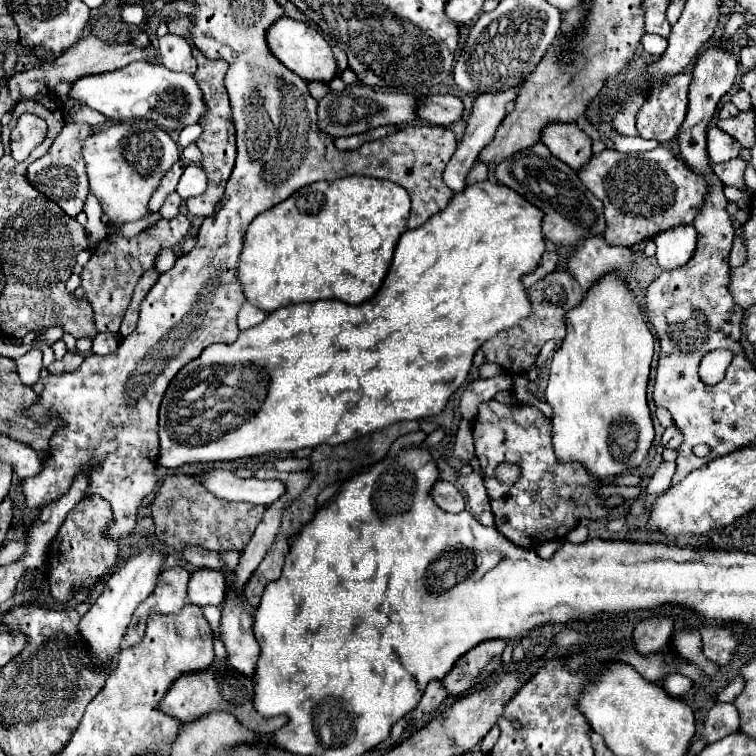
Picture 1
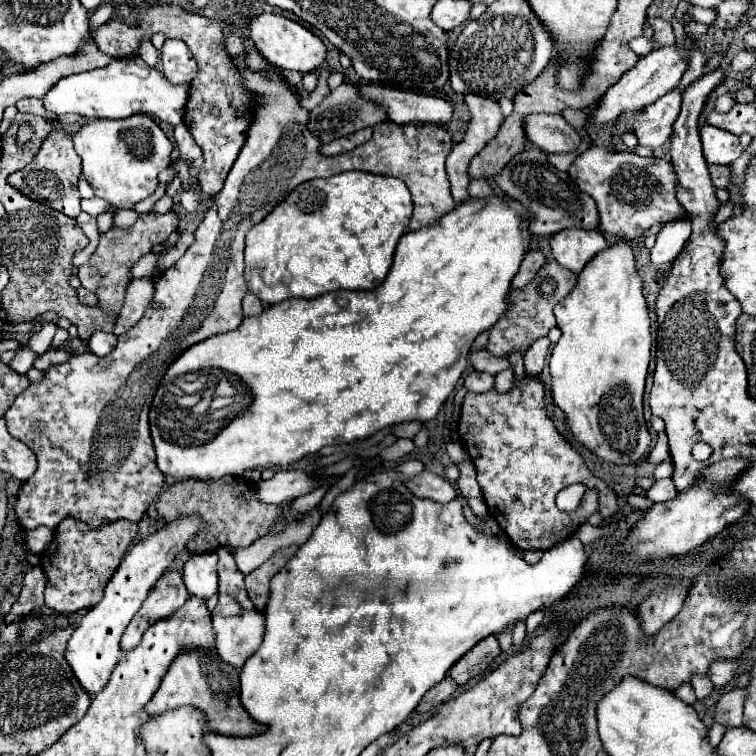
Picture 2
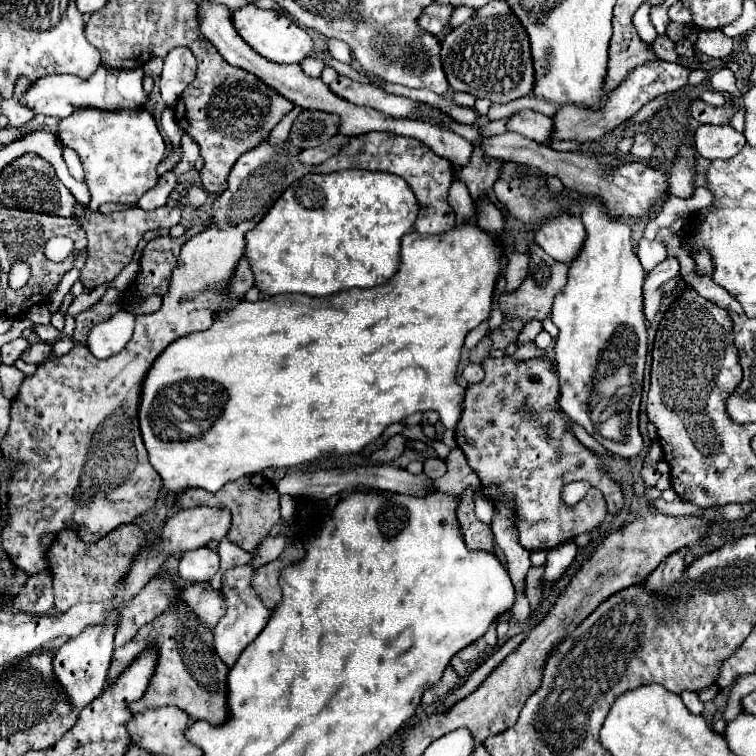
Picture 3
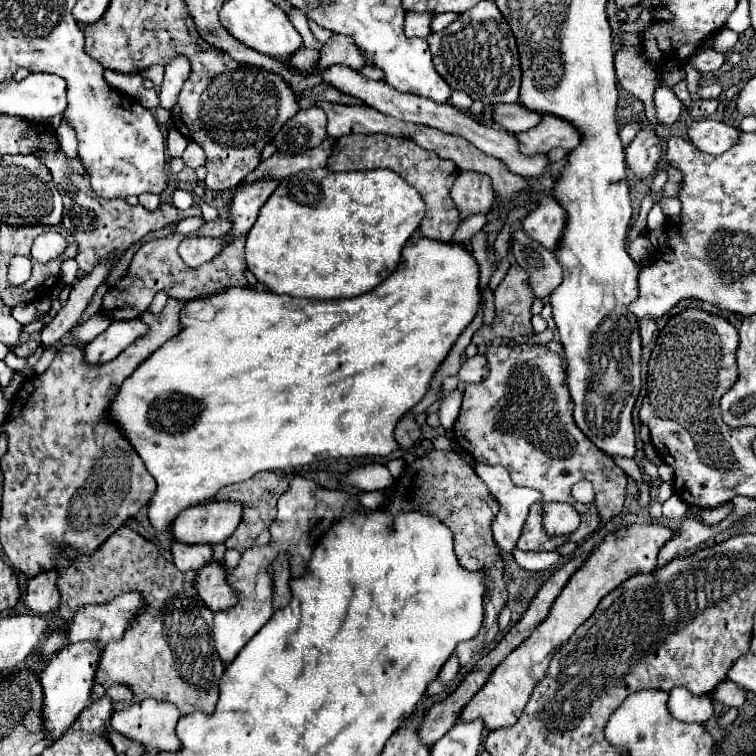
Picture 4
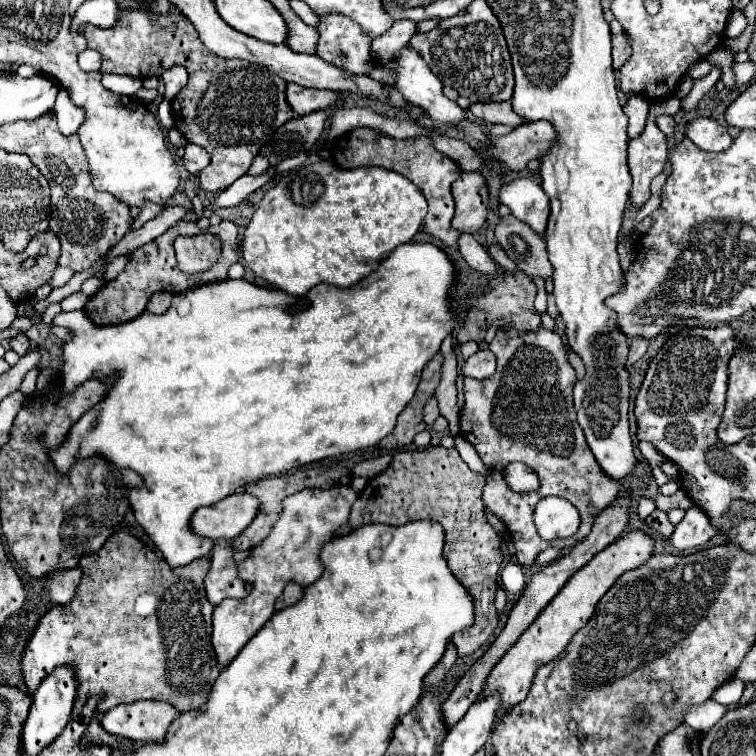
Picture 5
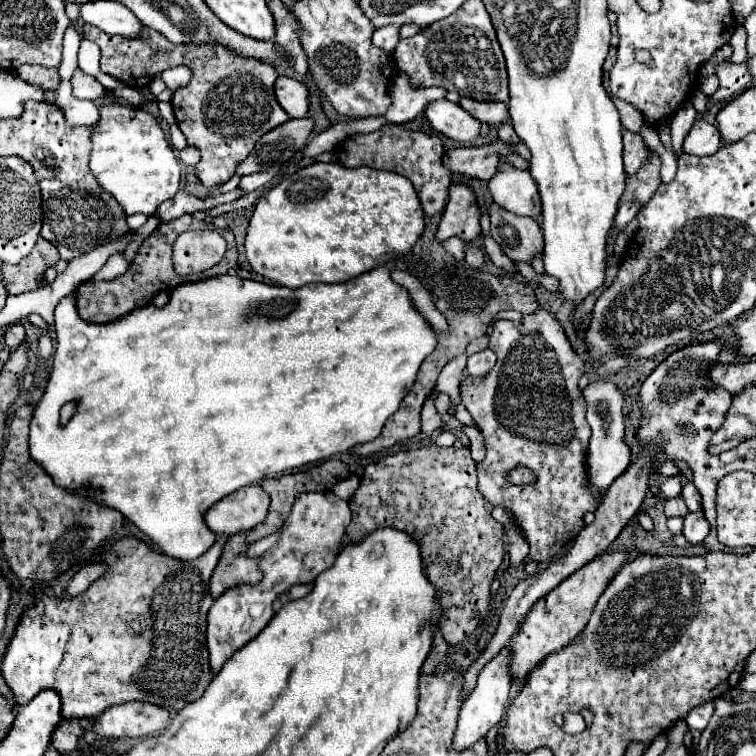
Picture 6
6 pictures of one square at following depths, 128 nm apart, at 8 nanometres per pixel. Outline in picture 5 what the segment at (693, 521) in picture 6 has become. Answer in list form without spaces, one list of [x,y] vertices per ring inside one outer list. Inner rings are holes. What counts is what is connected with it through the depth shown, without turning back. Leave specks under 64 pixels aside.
[[[692,506],[690,510],[686,510],[686,516],[676,526],[670,542],[678,550],[690,550],[692,546],[696,546],[696,542],[706,544],[714,534],[716,534],[716,528],[708,522],[708,516],[704,516],[700,508]]]

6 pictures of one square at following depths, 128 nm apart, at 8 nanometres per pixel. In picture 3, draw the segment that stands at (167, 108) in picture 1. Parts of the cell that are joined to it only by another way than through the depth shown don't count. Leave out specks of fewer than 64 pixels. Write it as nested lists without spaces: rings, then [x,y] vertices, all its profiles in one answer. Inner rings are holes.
[[[98,68],[90,80],[80,80],[78,76],[70,74],[48,74],[30,84],[30,88],[22,94],[20,102],[26,104],[36,114],[66,118],[76,108],[92,106],[100,110],[118,110],[118,108],[140,108],[148,102],[148,94],[142,90],[144,74],[140,68],[136,70],[112,70],[112,68]]]

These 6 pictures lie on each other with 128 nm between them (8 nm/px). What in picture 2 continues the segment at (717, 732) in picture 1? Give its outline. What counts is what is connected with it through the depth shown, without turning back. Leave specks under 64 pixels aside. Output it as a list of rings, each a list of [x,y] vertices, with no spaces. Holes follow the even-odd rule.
[[[732,688],[730,692],[726,692],[718,706],[716,706],[716,714],[714,714],[714,722],[730,728],[730,726],[742,726],[742,712],[744,712],[744,696],[746,696],[746,688]]]

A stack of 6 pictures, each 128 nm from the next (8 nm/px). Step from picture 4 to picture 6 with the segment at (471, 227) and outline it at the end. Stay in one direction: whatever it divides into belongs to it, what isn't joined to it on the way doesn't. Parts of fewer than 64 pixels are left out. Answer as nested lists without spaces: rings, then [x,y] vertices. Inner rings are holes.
[[[468,242],[466,244],[466,260],[464,262],[468,266],[472,266],[472,268],[482,268],[482,264],[484,264],[484,252],[478,246],[474,246],[472,242]]]

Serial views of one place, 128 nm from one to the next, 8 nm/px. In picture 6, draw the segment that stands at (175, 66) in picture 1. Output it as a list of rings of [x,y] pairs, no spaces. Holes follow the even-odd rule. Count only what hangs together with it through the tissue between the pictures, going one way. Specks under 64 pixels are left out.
[[[176,66],[176,68],[168,68],[162,72],[162,80],[166,82],[166,86],[174,92],[182,86],[186,86],[192,78],[192,72],[188,66]]]

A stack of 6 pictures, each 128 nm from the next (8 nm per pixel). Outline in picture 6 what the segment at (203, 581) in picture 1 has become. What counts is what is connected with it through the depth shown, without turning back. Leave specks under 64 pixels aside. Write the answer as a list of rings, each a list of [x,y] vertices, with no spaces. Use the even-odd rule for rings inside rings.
[[[398,258],[342,284],[306,284],[304,288],[296,290],[224,274],[176,286],[172,290],[170,302],[164,308],[148,304],[108,324],[88,324],[80,320],[74,300],[66,296],[64,300],[60,300],[54,312],[56,352],[52,360],[52,372],[42,398],[34,406],[30,420],[32,460],[36,460],[36,464],[40,464],[64,490],[76,492],[80,488],[86,488],[88,498],[96,500],[100,506],[118,510],[140,532],[150,536],[164,554],[178,560],[194,560],[202,556],[216,542],[216,534],[212,534],[212,530],[204,522],[204,514],[212,504],[242,486],[274,478],[278,476],[278,472],[284,470],[329,459],[338,452],[350,450],[356,444],[370,442],[380,434],[384,422],[396,412],[400,400],[410,392],[422,360],[436,348],[436,334],[428,328],[426,320],[412,308],[408,292],[390,278],[392,268],[414,272],[414,266],[414,260]],[[68,402],[76,404],[76,412],[66,422],[66,426],[62,426],[58,412]]]

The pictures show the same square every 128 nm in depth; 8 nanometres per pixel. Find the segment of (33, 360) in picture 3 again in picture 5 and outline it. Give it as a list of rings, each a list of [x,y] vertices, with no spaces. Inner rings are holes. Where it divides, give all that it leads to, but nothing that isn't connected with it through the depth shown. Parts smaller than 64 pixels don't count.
[[[18,334],[18,336],[14,336],[8,344],[10,344],[10,348],[12,348],[14,352],[18,352],[20,356],[24,356],[24,354],[28,352],[28,348],[30,348],[30,340],[26,338],[26,334]]]

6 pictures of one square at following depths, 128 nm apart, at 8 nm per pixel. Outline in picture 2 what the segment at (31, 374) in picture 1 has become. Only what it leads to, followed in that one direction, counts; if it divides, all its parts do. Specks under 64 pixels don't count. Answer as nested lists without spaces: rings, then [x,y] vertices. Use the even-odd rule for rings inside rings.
[[[18,348],[16,356],[10,362],[10,368],[16,370],[16,372],[20,372],[20,374],[26,374],[32,368],[34,358],[36,358],[36,354],[30,348]]]

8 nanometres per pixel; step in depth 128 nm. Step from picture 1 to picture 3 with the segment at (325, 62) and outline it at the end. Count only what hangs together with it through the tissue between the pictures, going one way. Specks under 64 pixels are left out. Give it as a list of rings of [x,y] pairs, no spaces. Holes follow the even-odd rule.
[[[248,4],[244,8],[232,10],[232,24],[250,48],[254,48],[260,56],[274,60],[278,64],[294,64],[294,62],[298,64],[312,54],[312,38],[306,34],[306,30],[276,10],[262,10],[258,6]]]

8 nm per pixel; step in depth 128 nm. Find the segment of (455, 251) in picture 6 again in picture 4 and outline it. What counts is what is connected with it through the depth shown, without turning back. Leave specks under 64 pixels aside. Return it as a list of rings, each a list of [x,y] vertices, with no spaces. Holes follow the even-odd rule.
[[[350,134],[344,136],[344,170],[374,170],[388,168],[400,174],[410,186],[414,186],[426,200],[426,216],[420,230],[426,238],[450,242],[456,226],[460,224],[458,208],[450,198],[450,188],[458,176],[458,168],[452,162],[444,162],[434,152],[428,152],[406,138],[394,138],[388,134]]]

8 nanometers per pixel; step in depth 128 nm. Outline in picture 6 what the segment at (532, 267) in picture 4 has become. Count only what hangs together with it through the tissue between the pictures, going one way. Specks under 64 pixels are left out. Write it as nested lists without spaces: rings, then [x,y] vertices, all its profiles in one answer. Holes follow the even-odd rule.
[[[498,204],[490,206],[490,234],[500,244],[504,254],[514,262],[530,262],[534,254],[542,252],[540,224],[528,216],[516,216]]]

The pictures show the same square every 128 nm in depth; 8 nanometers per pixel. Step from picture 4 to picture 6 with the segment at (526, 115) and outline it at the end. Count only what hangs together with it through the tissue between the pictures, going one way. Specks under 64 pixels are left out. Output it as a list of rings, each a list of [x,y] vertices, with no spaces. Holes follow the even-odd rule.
[[[460,98],[458,104],[480,122],[486,122],[486,124],[508,122],[508,108],[504,102],[476,102],[470,98]]]

